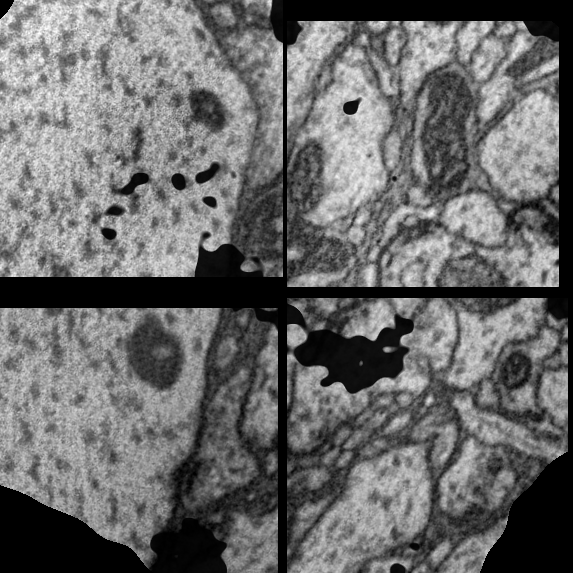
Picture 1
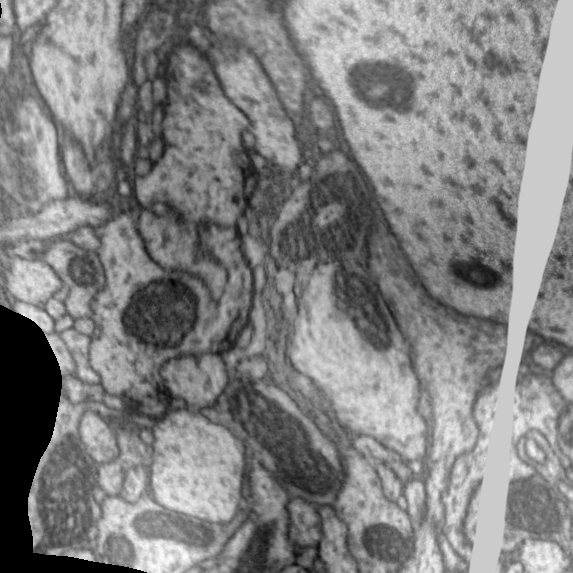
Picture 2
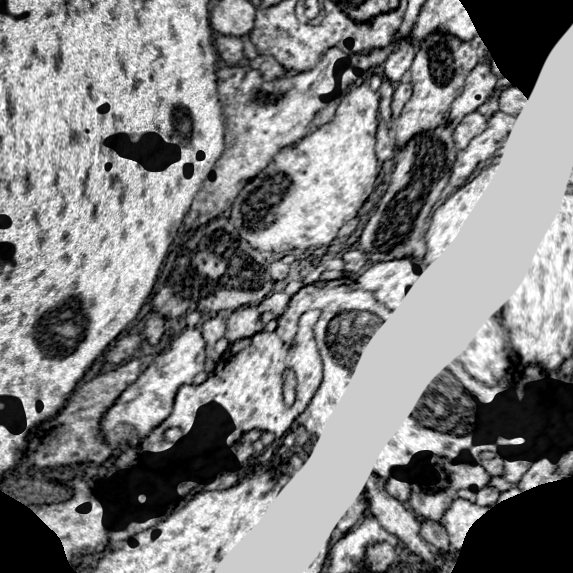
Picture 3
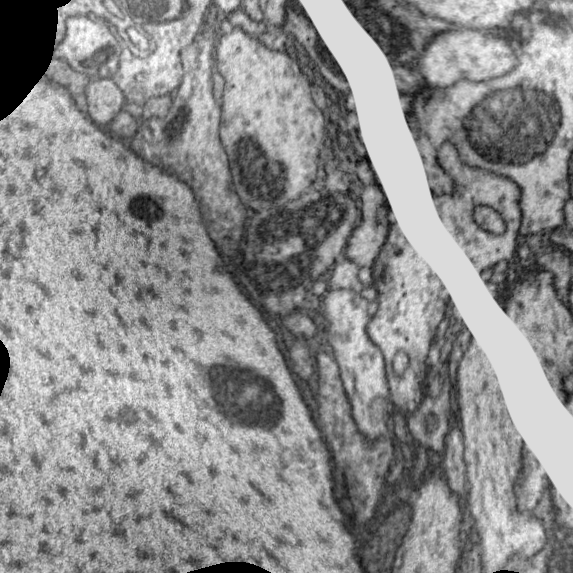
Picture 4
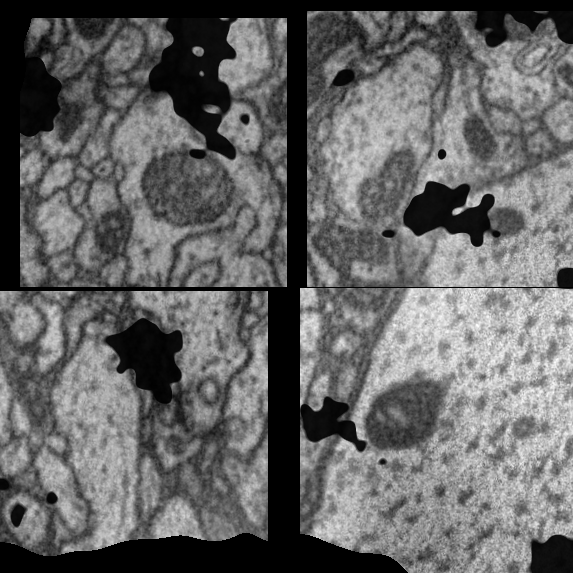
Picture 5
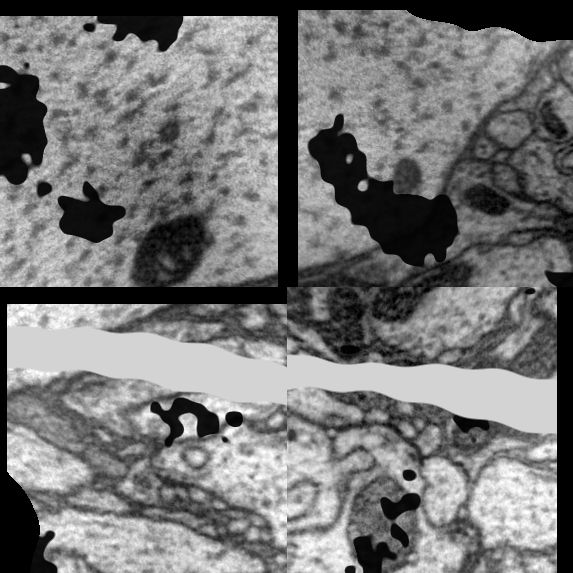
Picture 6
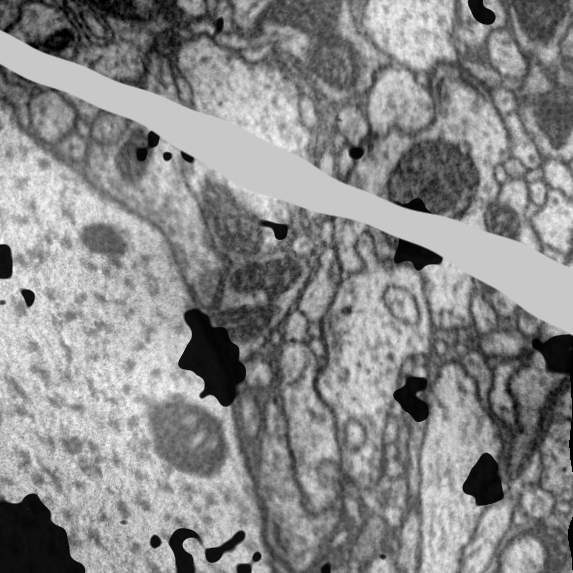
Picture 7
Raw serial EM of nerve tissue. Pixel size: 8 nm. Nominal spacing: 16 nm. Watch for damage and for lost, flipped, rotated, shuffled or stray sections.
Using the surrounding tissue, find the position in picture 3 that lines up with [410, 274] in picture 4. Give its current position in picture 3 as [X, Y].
[241, 381]

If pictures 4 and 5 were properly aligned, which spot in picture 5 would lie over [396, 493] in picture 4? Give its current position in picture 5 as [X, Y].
[218, 500]

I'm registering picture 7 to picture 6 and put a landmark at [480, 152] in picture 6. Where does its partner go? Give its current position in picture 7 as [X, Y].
[77, 151]

